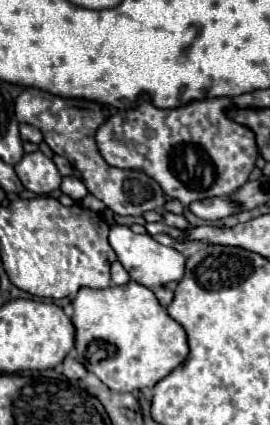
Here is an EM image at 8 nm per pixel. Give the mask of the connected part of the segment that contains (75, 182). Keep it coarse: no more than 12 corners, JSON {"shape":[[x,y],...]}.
{"shape":[[78,177],[62,179],[62,193],[74,201],[84,199],[88,189]]}

